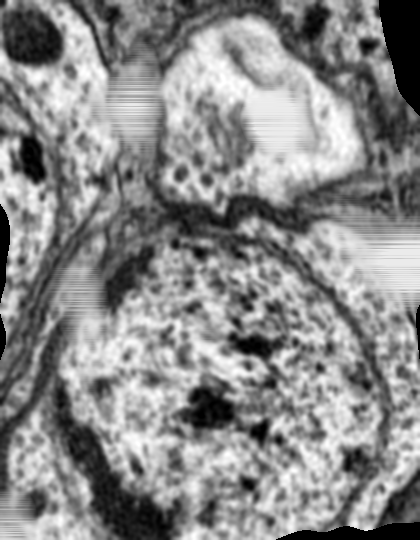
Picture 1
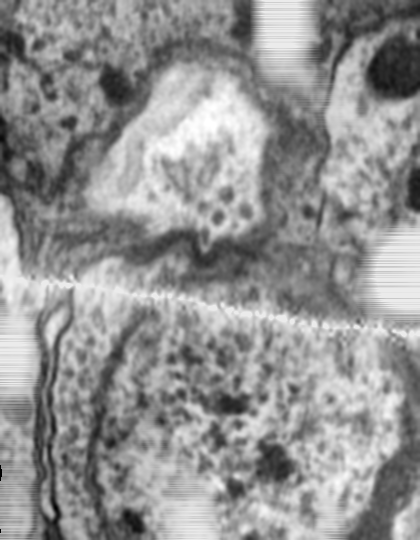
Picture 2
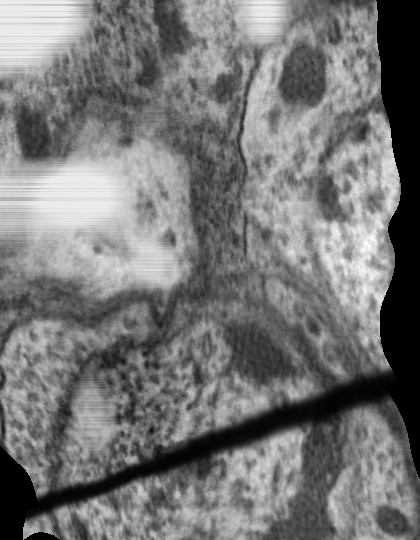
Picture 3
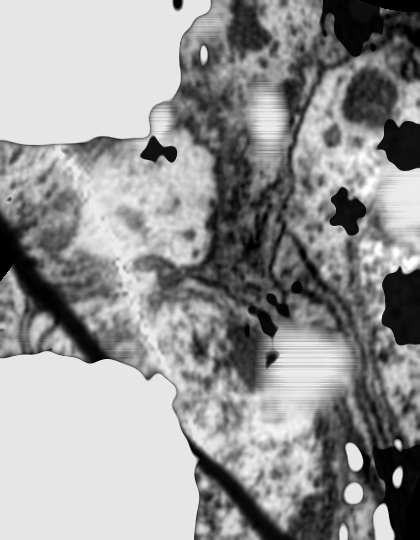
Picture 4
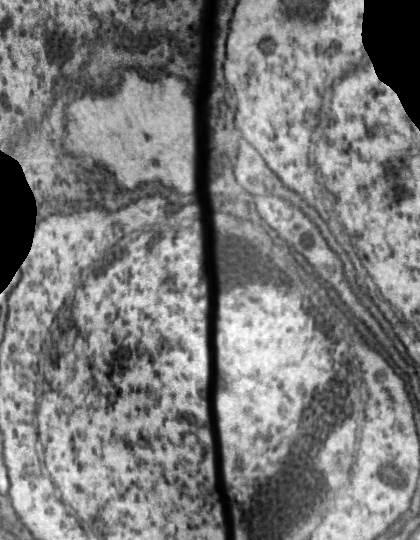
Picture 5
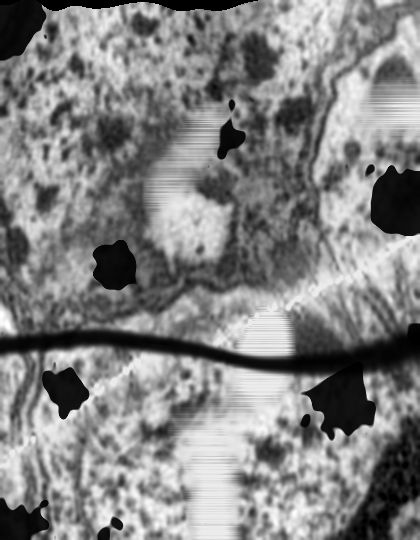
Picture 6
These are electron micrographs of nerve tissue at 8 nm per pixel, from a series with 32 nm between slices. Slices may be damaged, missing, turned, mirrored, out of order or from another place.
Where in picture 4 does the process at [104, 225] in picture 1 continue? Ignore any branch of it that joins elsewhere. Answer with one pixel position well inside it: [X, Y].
[289, 272]

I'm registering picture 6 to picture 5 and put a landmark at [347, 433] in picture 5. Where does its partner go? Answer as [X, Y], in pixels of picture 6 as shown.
[416, 505]

